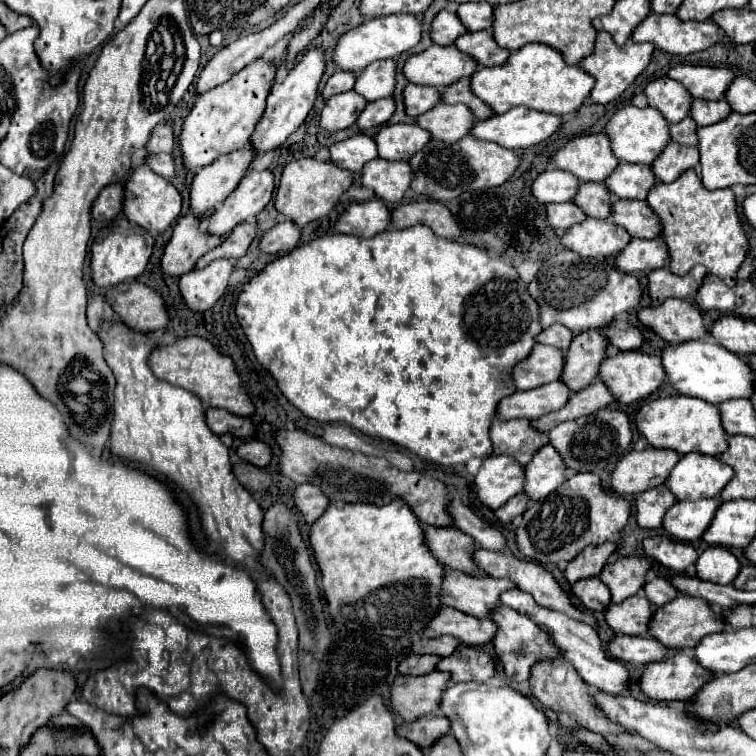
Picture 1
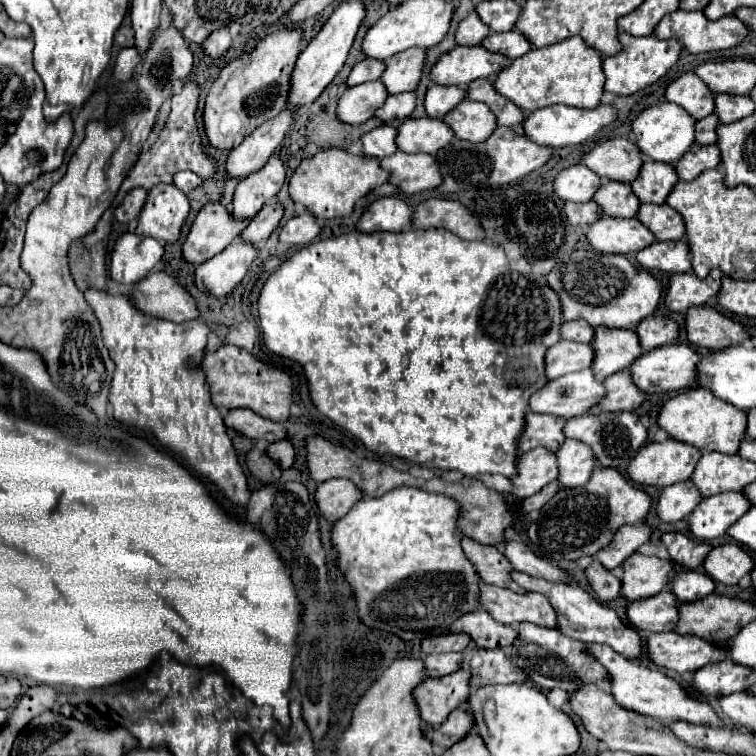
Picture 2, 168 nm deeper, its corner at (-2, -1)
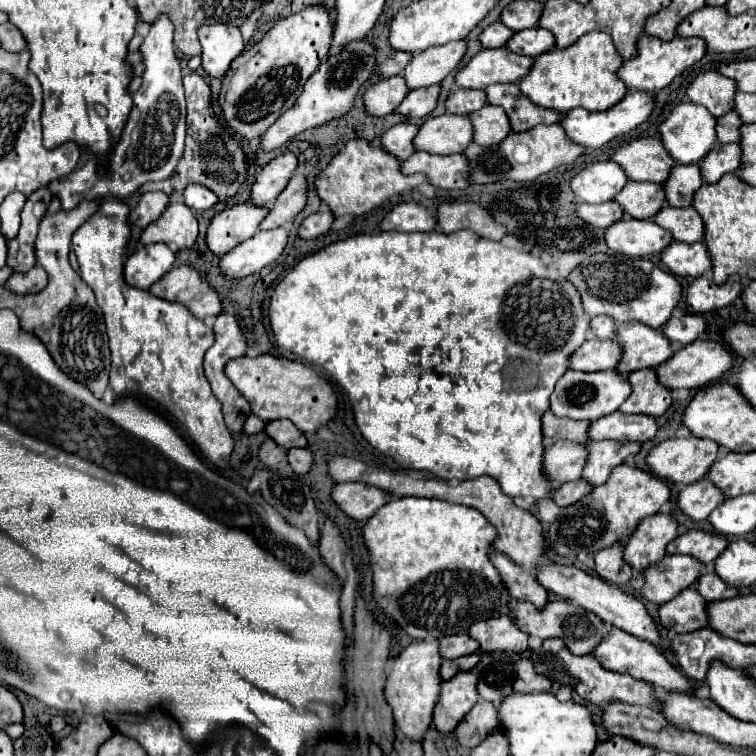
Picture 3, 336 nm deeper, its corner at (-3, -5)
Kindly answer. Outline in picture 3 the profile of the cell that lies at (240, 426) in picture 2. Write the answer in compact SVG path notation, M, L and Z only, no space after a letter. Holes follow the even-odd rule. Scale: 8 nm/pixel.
M278 419L278 421L266 423L266 435L274 437L274 441L284 449L308 447L304 433L298 427L294 427L294 423L288 419Z

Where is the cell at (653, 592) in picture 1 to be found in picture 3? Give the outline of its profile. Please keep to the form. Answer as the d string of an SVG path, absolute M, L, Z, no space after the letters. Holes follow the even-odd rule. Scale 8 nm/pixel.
M702 575L698 579L698 591L702 591L702 597L710 603L710 601L718 601L718 599L732 599L738 597L740 591L736 587L726 585L718 575Z

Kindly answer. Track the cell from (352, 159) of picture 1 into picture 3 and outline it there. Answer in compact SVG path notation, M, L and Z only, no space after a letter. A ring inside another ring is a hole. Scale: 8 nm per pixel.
M400 123L400 125L394 125L392 129L388 129L384 135L382 135L382 147L386 151L390 151L392 155L396 155L398 159L408 159L412 153L416 153L416 147L414 147L414 137L418 133L418 125L412 125L412 123Z

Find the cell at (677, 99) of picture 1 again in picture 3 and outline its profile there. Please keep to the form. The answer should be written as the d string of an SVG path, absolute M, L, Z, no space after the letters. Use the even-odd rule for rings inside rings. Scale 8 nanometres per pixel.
M708 71L696 77L696 81L688 87L688 99L704 105L712 111L714 117L722 117L734 109L736 81L724 77L720 71Z

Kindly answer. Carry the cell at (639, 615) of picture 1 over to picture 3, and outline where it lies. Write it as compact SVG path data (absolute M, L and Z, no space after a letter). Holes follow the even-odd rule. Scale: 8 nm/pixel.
M688 587L672 601L664 603L658 613L664 627L676 633L686 633L698 631L708 625L706 607L708 607L706 599L702 599L702 595L694 587Z

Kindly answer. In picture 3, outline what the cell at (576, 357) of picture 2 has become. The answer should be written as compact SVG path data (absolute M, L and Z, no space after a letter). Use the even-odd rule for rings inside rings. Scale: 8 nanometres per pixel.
M590 337L574 355L570 361L570 369L578 371L604 371L614 369L622 359L622 349L618 341L602 341L596 337Z

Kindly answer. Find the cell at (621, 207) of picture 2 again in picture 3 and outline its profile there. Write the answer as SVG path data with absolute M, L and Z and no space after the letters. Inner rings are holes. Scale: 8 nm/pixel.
M630 181L626 185L626 191L618 193L616 199L626 215L638 217L638 219L652 219L666 203L666 193L664 187L658 183L638 183Z

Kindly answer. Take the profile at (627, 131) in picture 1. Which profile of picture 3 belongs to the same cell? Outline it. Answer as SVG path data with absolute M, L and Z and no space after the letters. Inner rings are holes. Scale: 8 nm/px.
M680 103L660 127L664 147L678 163L700 163L716 143L716 119L696 103Z

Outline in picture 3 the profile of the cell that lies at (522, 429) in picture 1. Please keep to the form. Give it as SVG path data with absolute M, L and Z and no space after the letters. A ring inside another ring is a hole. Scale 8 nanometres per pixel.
M548 411L542 419L544 445L550 447L558 439L588 441L588 427L590 427L590 421L574 421L568 417L556 417L552 411Z

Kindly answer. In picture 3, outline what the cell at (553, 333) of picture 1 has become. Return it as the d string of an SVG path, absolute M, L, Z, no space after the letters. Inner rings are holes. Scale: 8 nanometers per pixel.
M606 315L592 317L592 321L590 321L590 333L594 333L598 339L614 339L616 323L614 323L614 319L610 319Z

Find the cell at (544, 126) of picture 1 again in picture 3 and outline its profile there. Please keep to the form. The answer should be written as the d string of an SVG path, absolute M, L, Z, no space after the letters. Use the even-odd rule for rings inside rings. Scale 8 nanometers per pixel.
M628 91L626 97L610 107L608 111L600 111L600 113L592 113L586 109L572 109L566 113L566 119L562 121L562 127L566 127L566 133L570 135L570 139L574 139L576 143L584 143L584 147L590 149L598 149L602 145L606 145L608 141L612 141L618 135L626 135L630 131L634 131L638 125L646 123L654 111L654 95L652 93L644 93L644 91Z

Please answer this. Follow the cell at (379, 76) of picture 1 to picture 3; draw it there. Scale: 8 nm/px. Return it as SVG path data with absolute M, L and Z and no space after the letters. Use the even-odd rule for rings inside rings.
M450 41L440 47L428 47L414 53L412 61L404 69L404 77L410 89L442 83L462 61L466 53L466 41Z

